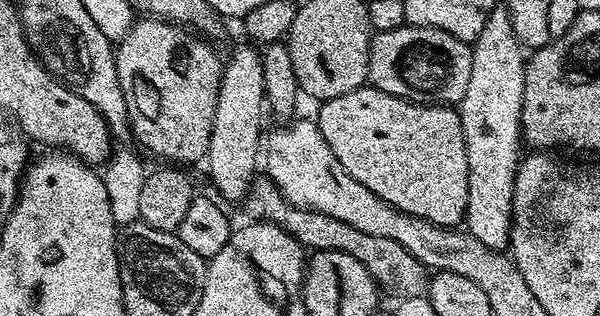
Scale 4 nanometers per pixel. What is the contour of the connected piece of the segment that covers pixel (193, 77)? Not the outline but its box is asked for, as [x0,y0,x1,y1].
[115,17,222,165]

